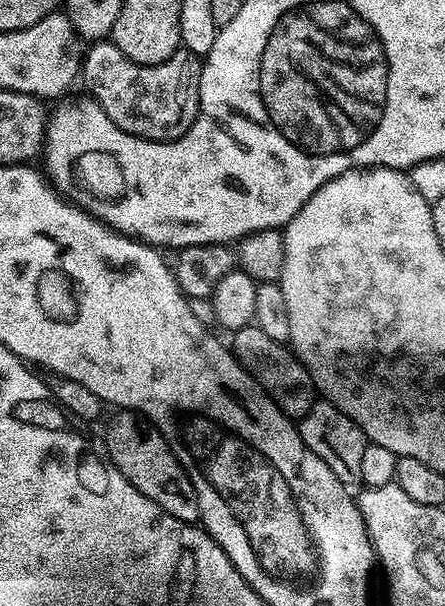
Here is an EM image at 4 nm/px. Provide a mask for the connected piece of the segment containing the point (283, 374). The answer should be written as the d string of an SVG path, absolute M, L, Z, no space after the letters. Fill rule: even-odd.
M256 324L232 331L231 338L231 349L239 364L265 389L265 393L288 418L300 420L313 407L314 402L318 401L319 393L308 374L307 367L286 343L271 340L271 336L267 336L267 332L263 332L263 328Z

